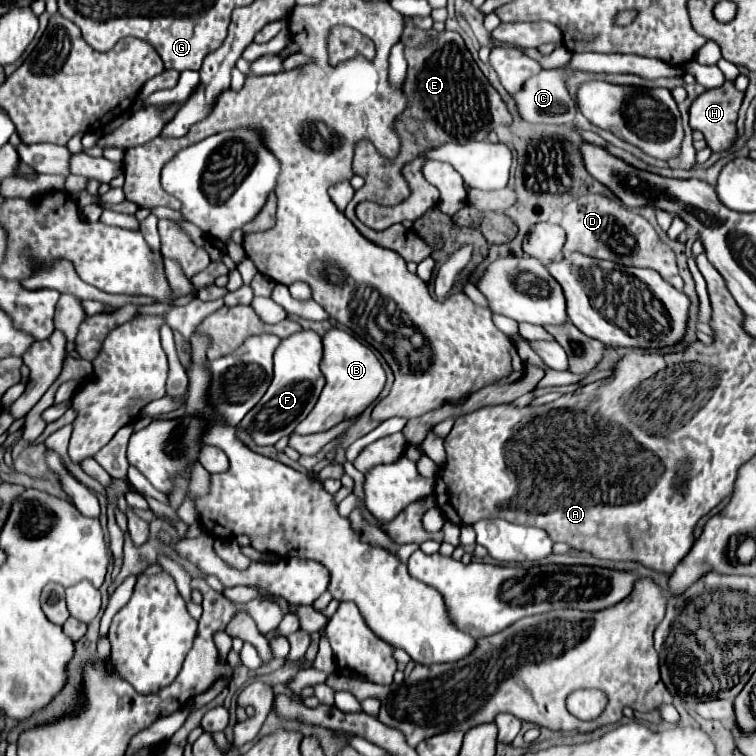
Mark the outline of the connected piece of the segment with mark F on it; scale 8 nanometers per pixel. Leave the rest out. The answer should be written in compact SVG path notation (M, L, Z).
M299 331L285 337L275 351L275 375L265 397L257 407L239 423L257 445L275 445L281 437L291 435L297 423L309 415L317 397L325 385L325 377L319 369L323 357L323 343L315 331Z

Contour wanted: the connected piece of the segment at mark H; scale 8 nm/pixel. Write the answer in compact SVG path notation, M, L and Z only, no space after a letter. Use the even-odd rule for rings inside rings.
M731 81L723 87L701 93L691 105L691 129L701 131L707 147L713 153L729 149L737 139L737 111L741 107L743 93L735 89Z

